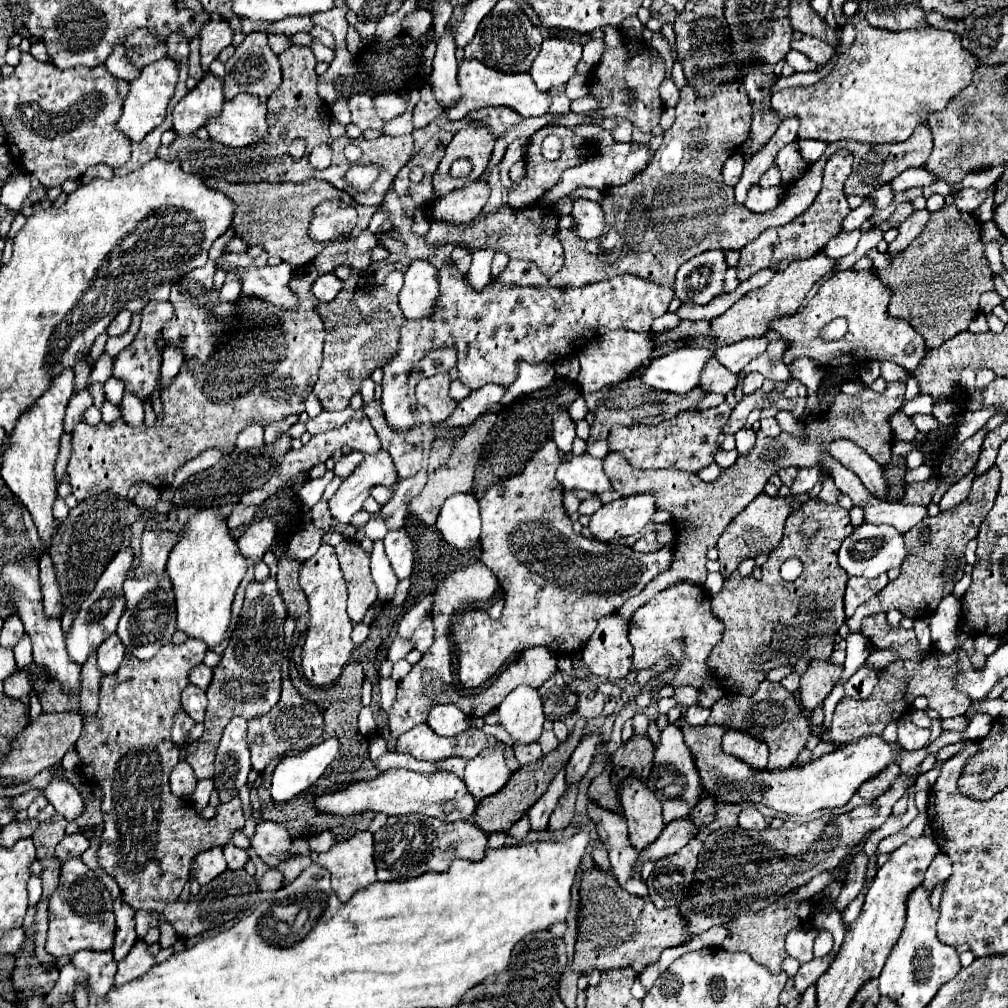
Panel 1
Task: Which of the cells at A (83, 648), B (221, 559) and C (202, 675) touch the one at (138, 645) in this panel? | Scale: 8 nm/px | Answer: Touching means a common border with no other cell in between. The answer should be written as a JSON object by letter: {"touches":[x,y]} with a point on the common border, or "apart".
{"A":{"touches":[121,616]},"B":{"touches":[173,599]},"C":"apart"}

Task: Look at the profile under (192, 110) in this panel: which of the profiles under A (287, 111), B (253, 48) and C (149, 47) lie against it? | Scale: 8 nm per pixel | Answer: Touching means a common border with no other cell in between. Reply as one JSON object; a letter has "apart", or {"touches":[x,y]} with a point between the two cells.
{"A":{"touches":[185,135]},"B":{"touches":[222,89]},"C":"apart"}

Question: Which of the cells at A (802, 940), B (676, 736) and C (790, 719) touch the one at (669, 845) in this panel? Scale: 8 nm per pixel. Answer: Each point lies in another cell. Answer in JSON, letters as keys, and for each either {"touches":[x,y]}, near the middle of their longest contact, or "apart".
{"A":"apart","B":{"touches":[675,819]},"C":"apart"}

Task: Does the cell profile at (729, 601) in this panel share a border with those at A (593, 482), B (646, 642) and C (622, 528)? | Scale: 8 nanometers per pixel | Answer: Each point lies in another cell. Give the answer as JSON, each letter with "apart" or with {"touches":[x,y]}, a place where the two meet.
{"A":"apart","B":{"touches":[720,637]},"C":"apart"}

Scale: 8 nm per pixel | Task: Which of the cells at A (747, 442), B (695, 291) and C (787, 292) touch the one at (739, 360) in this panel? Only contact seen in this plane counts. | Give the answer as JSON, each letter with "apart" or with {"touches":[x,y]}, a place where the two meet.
{"A":"apart","B":"apart","C":{"touches":[742,339]}}

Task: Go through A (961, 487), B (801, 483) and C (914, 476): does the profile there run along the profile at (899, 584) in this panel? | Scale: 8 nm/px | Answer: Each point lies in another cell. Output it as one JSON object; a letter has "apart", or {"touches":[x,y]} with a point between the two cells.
{"A":{"touches":[963,500]},"B":"apart","C":"apart"}

